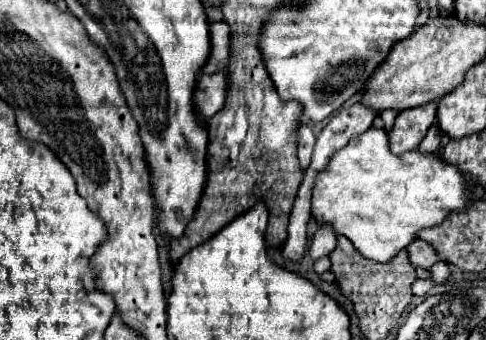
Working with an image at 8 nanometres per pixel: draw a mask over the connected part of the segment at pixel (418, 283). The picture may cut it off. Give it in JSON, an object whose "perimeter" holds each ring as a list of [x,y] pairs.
{"perimeter":[[[428,276],[428,278],[418,278],[418,280],[414,280],[414,284],[412,284],[412,292],[414,292],[416,296],[426,296],[432,286],[434,286],[434,280],[432,280],[430,276]]]}

